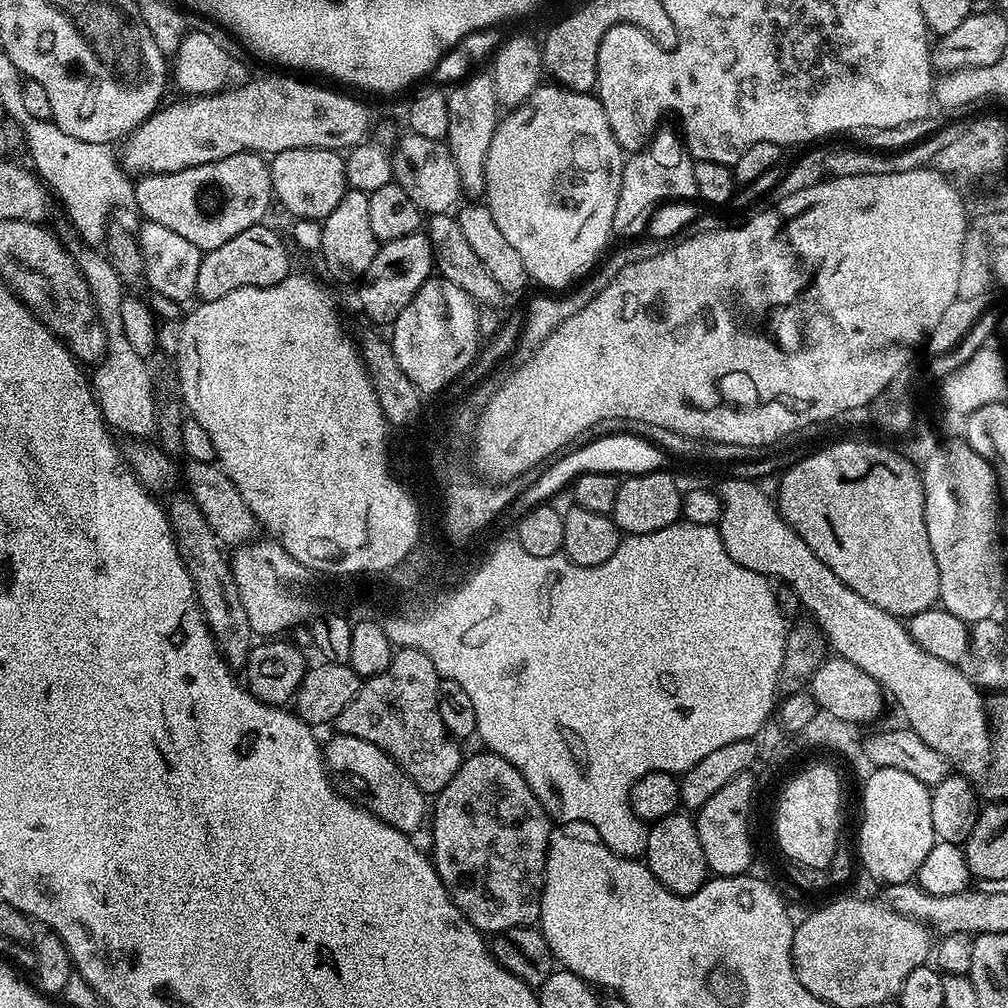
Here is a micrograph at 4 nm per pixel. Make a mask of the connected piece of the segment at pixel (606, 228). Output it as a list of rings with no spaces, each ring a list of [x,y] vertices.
[[[548,82],[536,88],[534,94],[530,94],[530,98],[526,98],[526,102],[522,102],[517,108],[511,109],[507,115],[505,120],[503,117],[497,123],[494,138],[490,138],[490,150],[486,150],[483,199],[488,205],[498,230],[502,230],[506,242],[510,242],[510,246],[514,246],[514,251],[522,258],[522,266],[526,266],[529,281],[536,283],[537,280],[544,287],[541,289],[544,290],[564,288],[567,284],[574,283],[575,280],[581,279],[580,281],[583,281],[597,267],[602,253],[609,247],[608,240],[613,239],[614,210],[618,207],[618,194],[622,190],[622,174],[624,173],[626,153],[610,130],[610,122],[606,118],[606,110],[600,99],[586,92],[572,92],[569,88],[562,88],[555,82]]]

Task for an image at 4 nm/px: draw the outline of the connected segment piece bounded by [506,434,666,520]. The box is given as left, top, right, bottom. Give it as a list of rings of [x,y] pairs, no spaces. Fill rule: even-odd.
[[[610,434],[596,440],[579,445],[554,461],[551,461],[538,475],[532,484],[528,485],[513,501],[509,501],[506,514],[512,520],[517,520],[526,515],[530,509],[540,504],[551,501],[563,487],[569,487],[577,477],[583,473],[614,473],[619,476],[640,475],[661,471],[666,461],[666,454],[659,445],[652,443],[647,437],[634,434]]]

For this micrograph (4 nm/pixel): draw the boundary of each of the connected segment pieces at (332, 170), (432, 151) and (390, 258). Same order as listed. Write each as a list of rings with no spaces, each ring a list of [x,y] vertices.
[[[334,148],[282,150],[271,157],[270,167],[272,169],[272,195],[275,203],[281,204],[289,212],[289,217],[298,220],[324,221],[330,214],[330,210],[334,210],[338,202],[342,202],[342,194],[349,189],[344,169],[344,156]]]
[[[411,134],[399,137],[392,152],[392,179],[406,190],[406,194],[410,194],[410,202],[414,202],[414,206],[418,206],[424,214],[451,213],[457,207],[456,199],[462,196],[458,166],[454,166],[447,143],[430,138]]]
[[[423,231],[410,234],[406,238],[385,240],[380,245],[378,254],[374,254],[374,262],[370,262],[370,270],[359,281],[360,308],[376,324],[391,326],[395,324],[398,314],[410,306],[410,298],[422,290],[426,281],[434,275],[432,263],[432,247]]]

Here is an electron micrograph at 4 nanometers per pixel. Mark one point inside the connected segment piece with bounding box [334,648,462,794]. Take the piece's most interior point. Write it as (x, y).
(397, 710)

